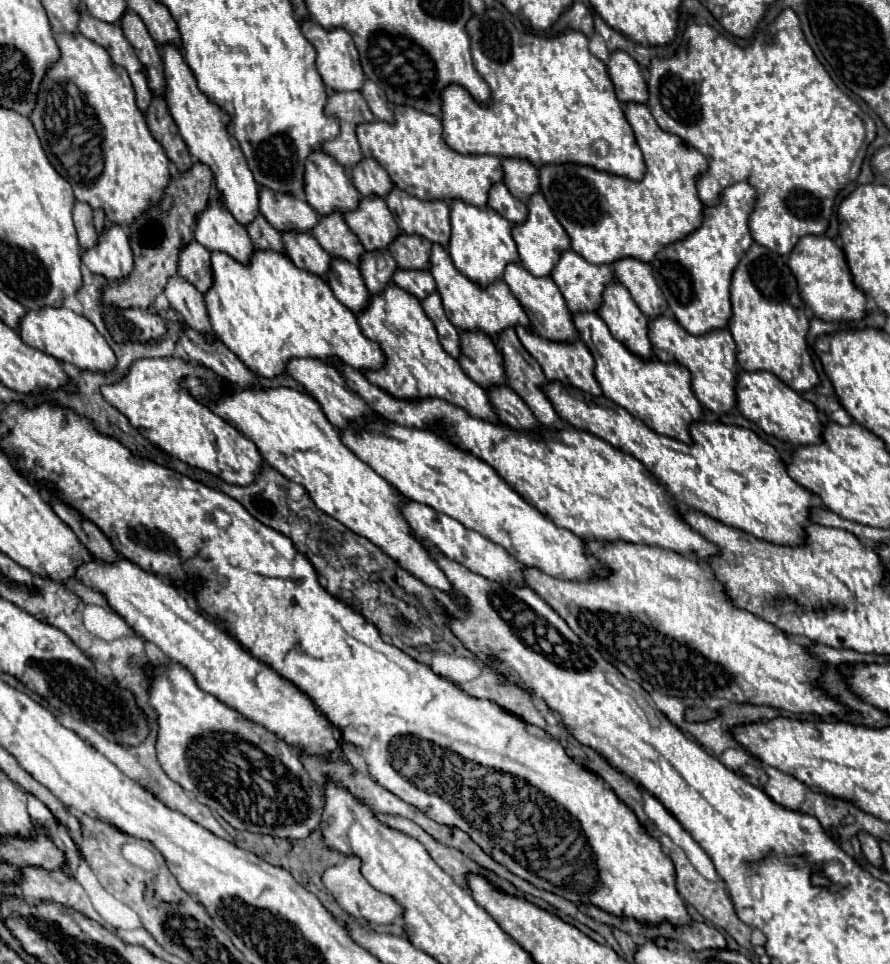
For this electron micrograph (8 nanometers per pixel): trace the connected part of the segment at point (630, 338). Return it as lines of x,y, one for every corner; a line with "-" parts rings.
614,281
606,287
602,309
598,313
612,331
612,335
622,341
634,355
644,361
656,359
648,339
650,319
638,309
624,285

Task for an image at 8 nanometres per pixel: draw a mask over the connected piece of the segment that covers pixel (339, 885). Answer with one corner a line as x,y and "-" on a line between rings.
346,857
344,863
330,867
324,877
322,877
326,889
336,897
336,901
340,903
340,907
352,915
354,919
366,919
370,923
378,923
378,925
390,925
394,923
396,917
402,917
404,907
392,899
390,895
384,895
382,891
374,889
360,873
360,859
358,857

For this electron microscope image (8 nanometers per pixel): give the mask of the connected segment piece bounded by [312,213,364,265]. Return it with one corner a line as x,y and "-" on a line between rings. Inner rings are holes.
340,213
322,217
322,221
312,229
312,235
332,257
350,261
352,265
360,265
360,255
364,255
364,247

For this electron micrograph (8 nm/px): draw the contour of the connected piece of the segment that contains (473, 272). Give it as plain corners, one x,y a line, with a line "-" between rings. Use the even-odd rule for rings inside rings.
452,201
450,205
450,219
452,219
452,237
448,253
452,257
454,267
480,287
488,287
496,279
502,279
504,269
508,263
518,263
518,249
512,239
512,223
498,215
494,209
480,209
468,205
464,201

